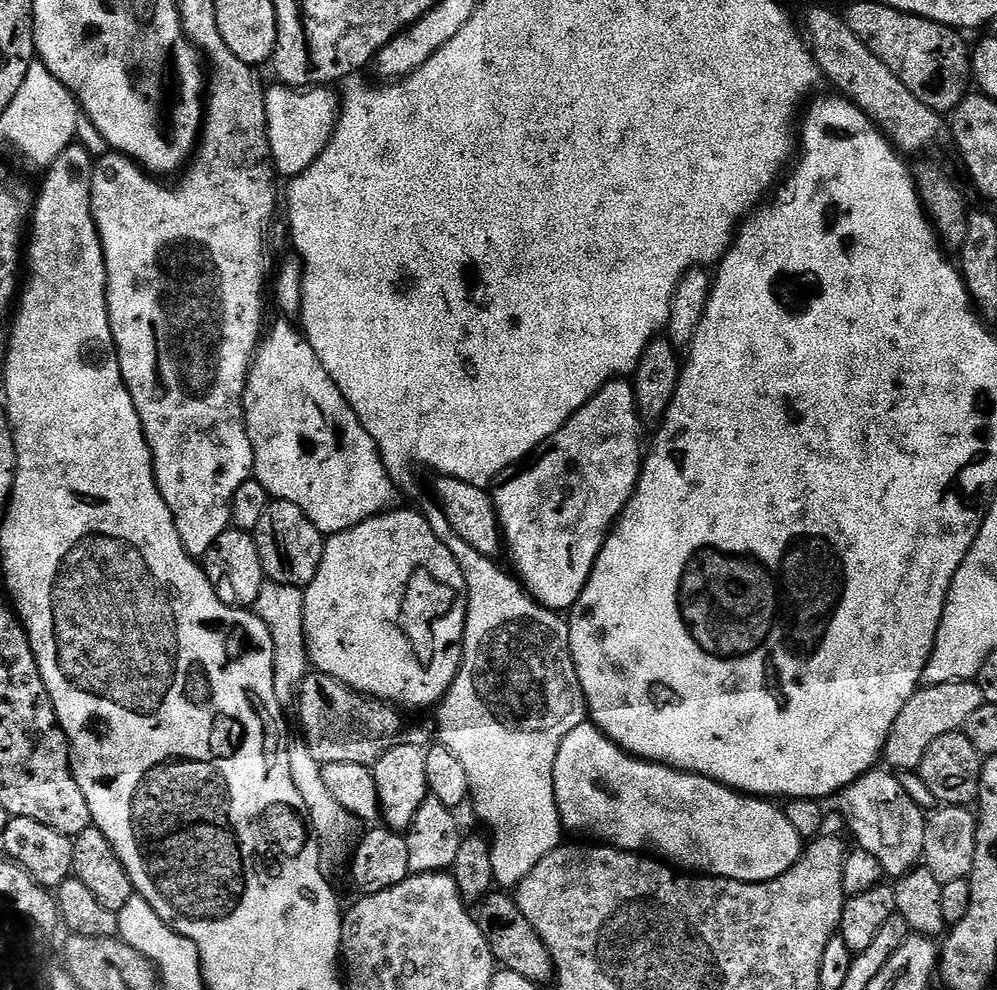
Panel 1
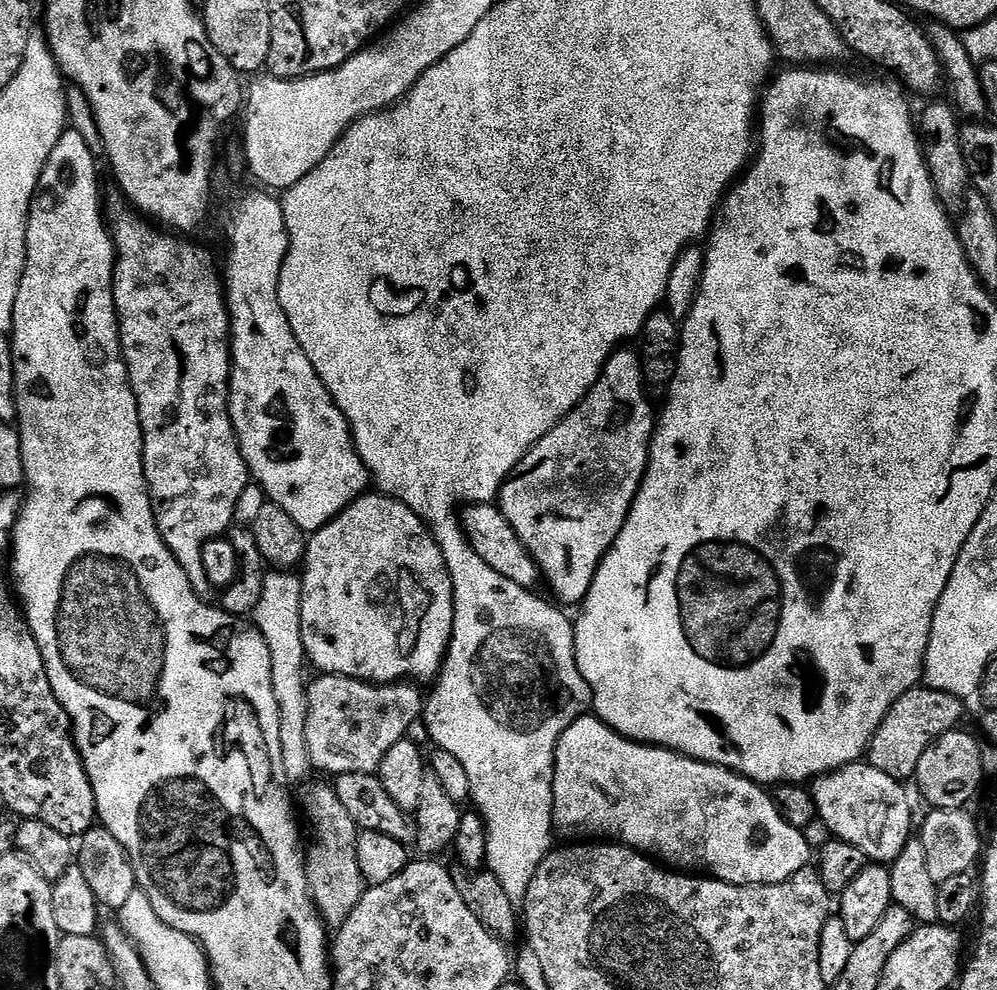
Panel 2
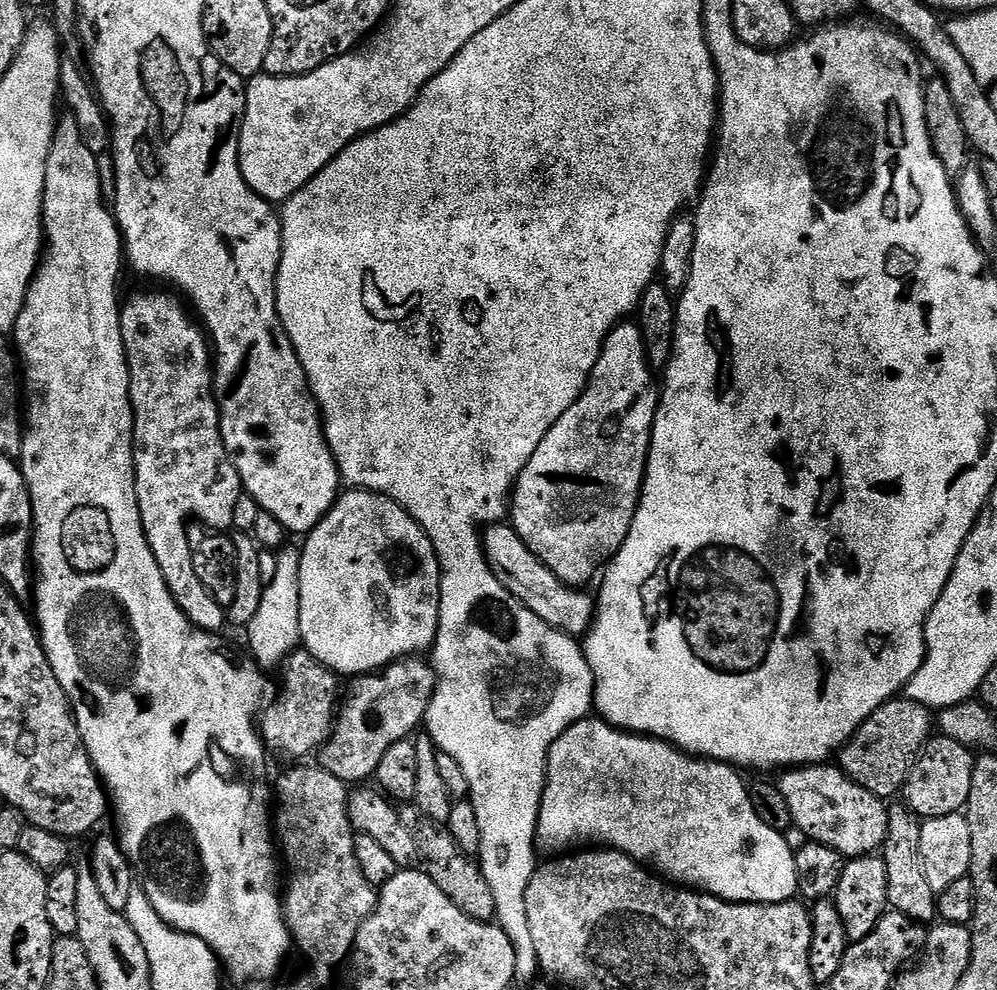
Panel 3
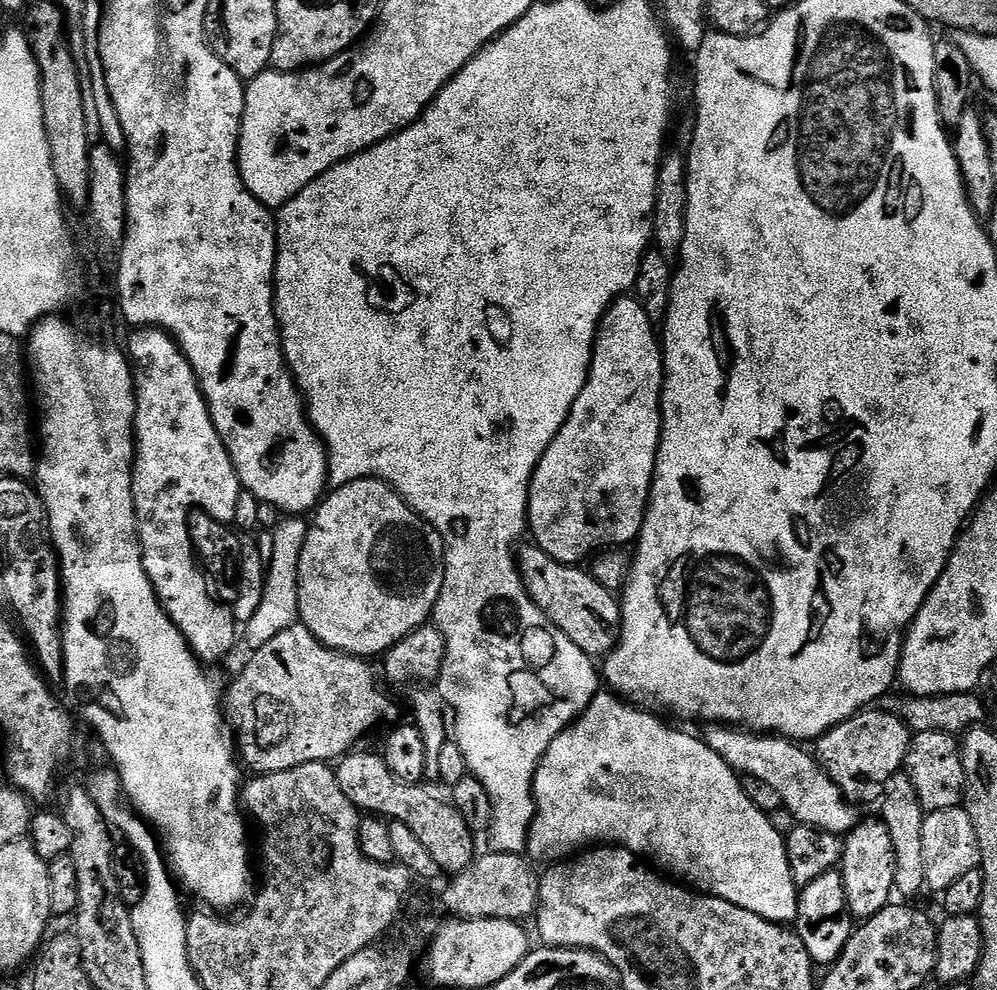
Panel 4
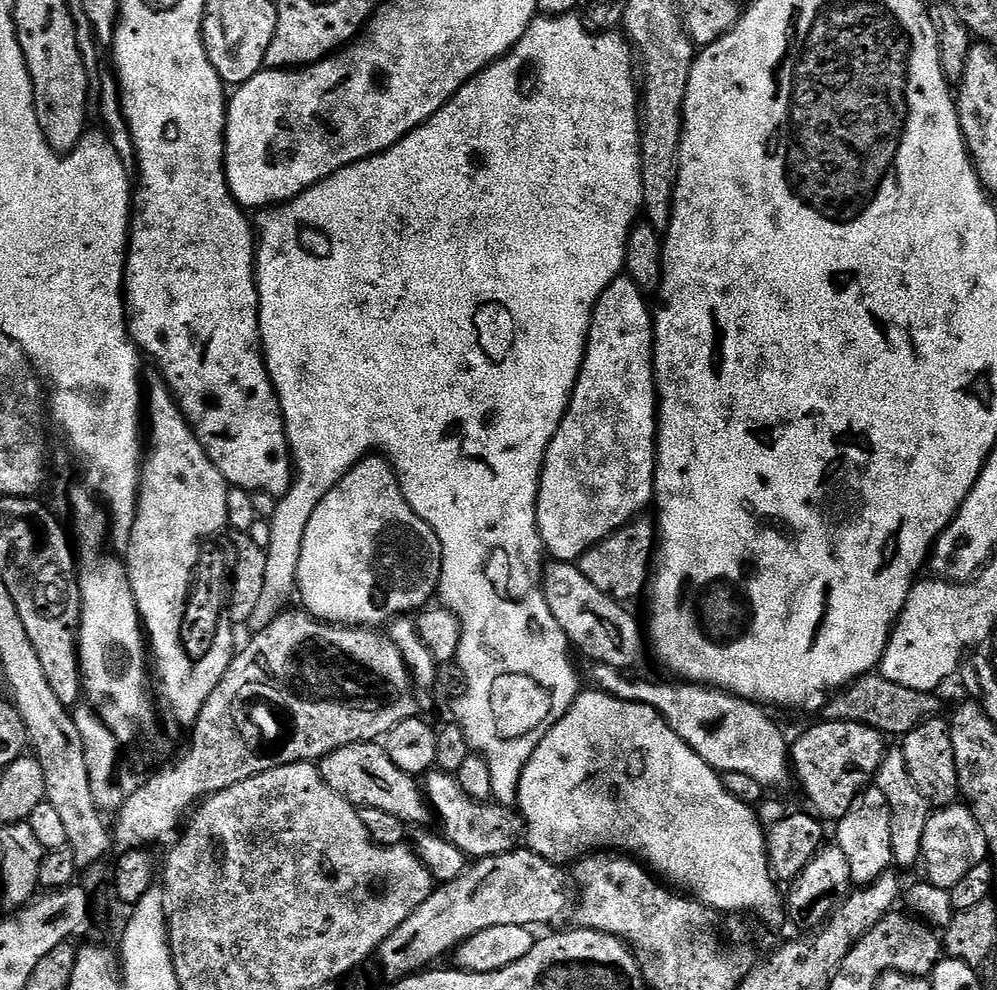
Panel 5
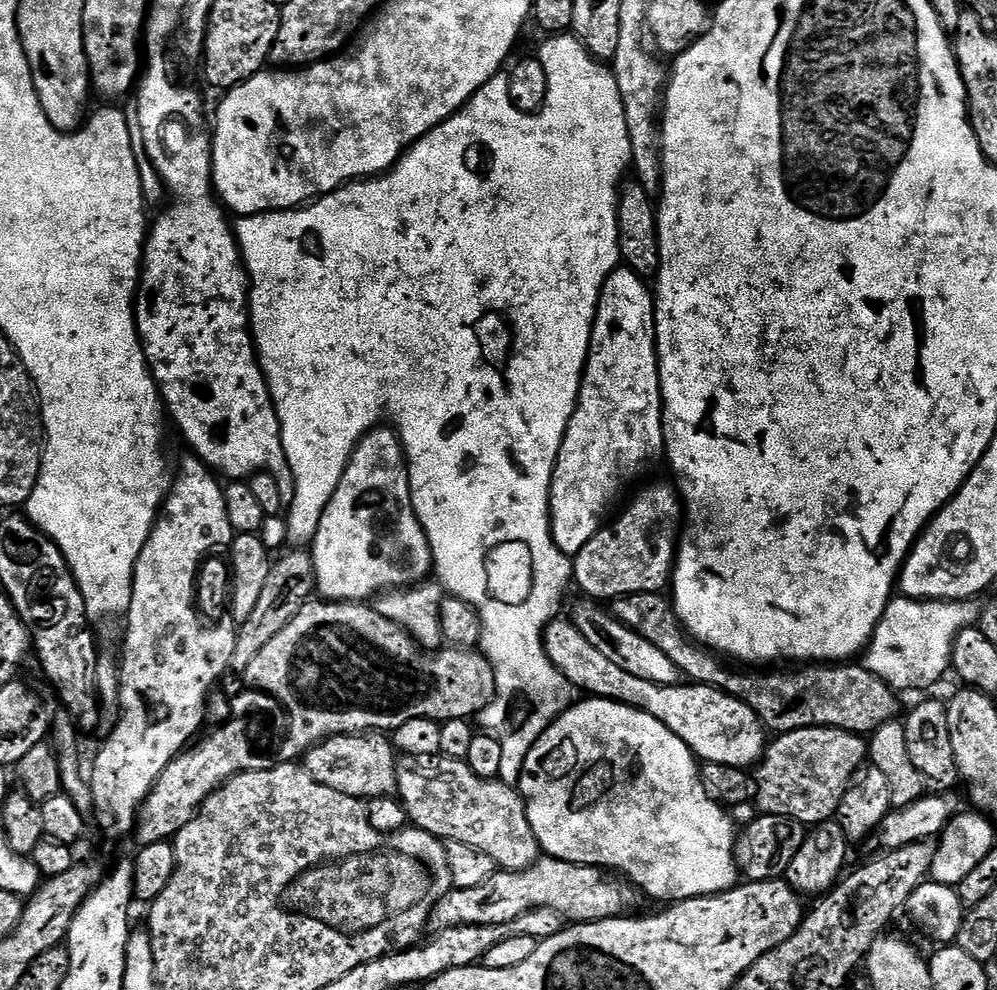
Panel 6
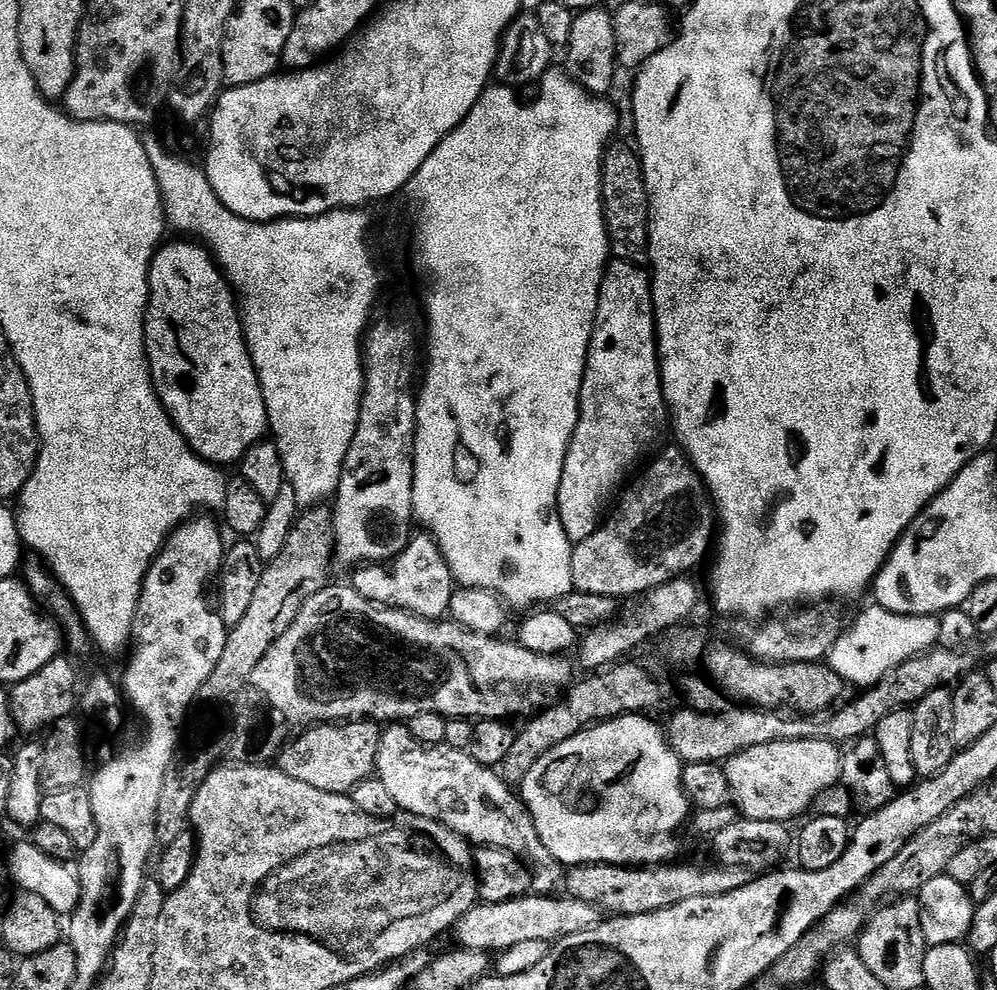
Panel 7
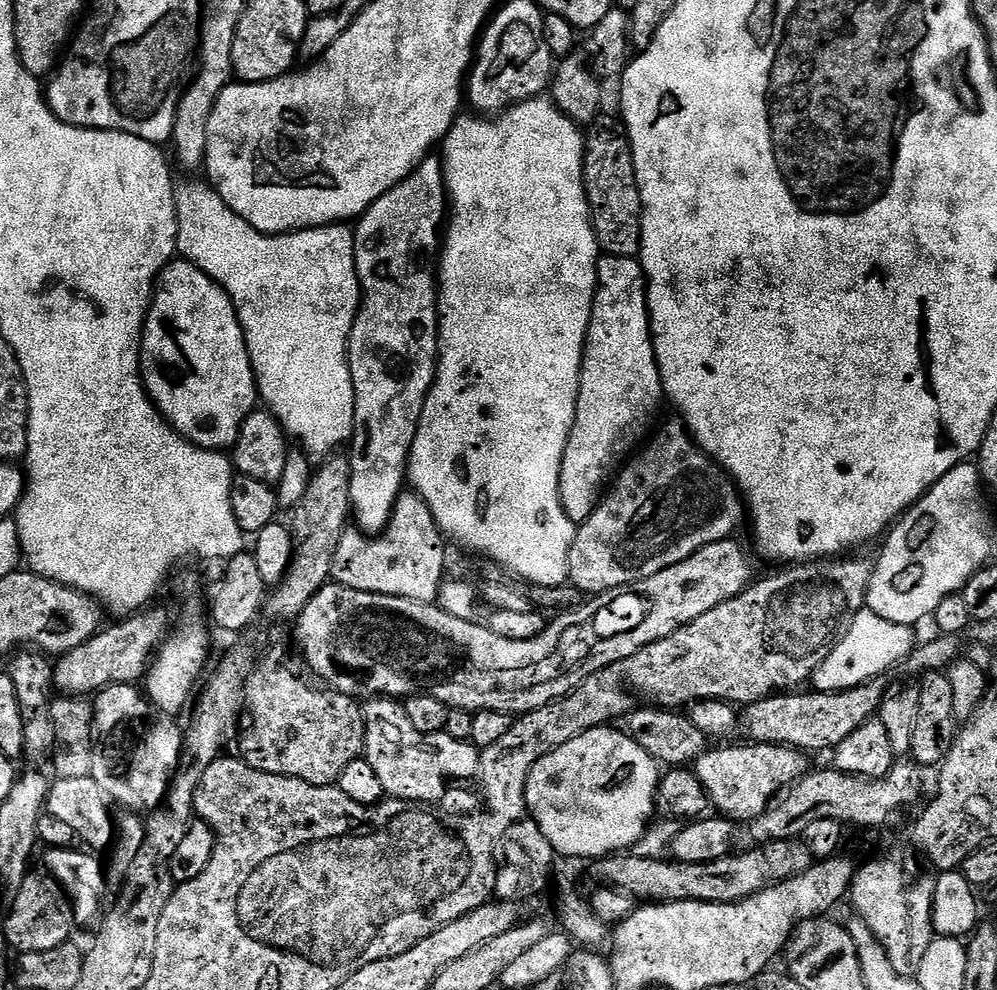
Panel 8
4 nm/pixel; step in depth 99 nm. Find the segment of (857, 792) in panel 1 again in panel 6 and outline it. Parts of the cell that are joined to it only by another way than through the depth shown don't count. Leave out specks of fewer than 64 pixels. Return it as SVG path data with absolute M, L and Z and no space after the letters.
M557 618L544 629L544 649L548 661L572 683L573 689L580 691L581 688L589 697L617 700L620 704L648 712L677 734L682 742L686 742L699 761L746 770L763 759L768 744L766 729L750 706L740 699L712 685L691 682L658 685L646 682L635 674L626 674L622 666L606 658L606 654L594 650L594 646L582 638L576 625L568 618Z

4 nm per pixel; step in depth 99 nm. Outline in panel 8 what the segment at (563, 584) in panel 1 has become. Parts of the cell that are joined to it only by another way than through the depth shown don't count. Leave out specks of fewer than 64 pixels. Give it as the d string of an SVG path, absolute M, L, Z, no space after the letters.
M601 255L596 261L596 297L584 343L574 426L562 454L560 471L560 501L573 524L584 524L590 514L594 514L606 489L629 459L632 444L639 445L649 435L652 419L660 408L660 400L662 404L664 399L664 387L652 345L652 321L648 319L648 286L644 268L635 256Z

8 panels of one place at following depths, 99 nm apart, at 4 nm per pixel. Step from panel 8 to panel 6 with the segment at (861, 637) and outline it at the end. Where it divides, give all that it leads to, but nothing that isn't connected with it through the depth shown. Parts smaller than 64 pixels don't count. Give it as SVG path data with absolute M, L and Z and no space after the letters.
M903 594L889 600L888 609L880 620L862 656L863 667L869 668L894 690L928 688L952 666L952 647L963 628L979 621L981 605L970 600L911 600Z

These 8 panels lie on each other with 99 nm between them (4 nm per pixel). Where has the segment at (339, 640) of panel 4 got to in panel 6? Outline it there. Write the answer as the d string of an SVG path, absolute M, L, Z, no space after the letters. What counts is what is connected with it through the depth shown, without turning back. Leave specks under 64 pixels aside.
M376 426L361 435L338 490L334 490L326 510L320 515L310 555L316 571L316 592L329 602L368 602L389 590L425 583L433 575L430 542L412 505L408 461L404 458L400 437L391 427Z

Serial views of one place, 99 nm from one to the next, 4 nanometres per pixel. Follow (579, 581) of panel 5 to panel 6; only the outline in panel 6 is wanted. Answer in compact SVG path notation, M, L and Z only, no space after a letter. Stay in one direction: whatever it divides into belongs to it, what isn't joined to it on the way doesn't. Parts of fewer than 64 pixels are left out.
M591 598L581 599L581 604L570 613L570 619L576 625L576 629L598 650L601 654L606 654L626 674L635 674L638 678L643 678L646 682L654 682L658 685L674 685L679 683L682 673L678 670L674 662L666 654L659 650L658 646L638 635L634 630L626 627L622 621L618 621L612 616L611 611L603 603L597 602Z

